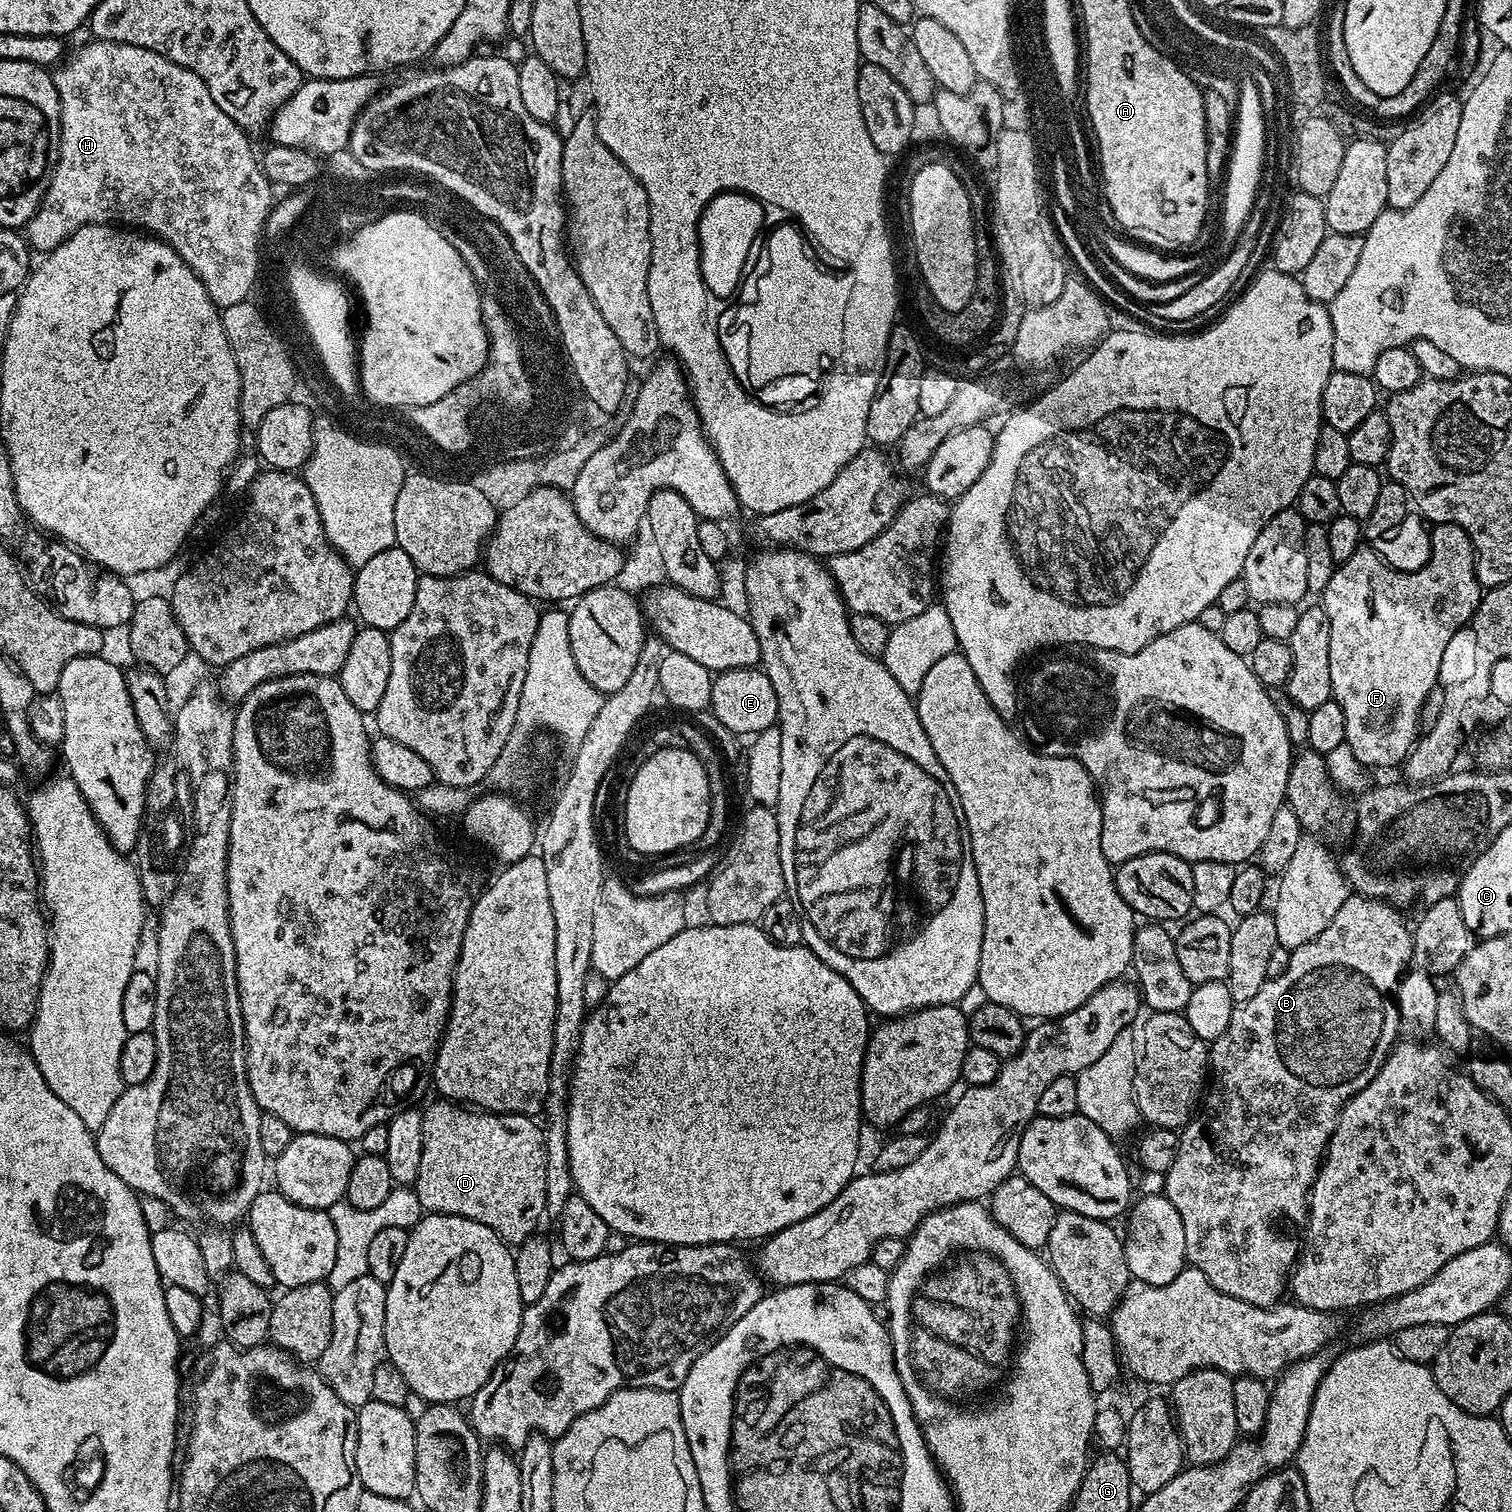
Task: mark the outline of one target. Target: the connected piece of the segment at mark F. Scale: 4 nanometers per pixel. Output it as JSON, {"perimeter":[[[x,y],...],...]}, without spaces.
{"perimeter":[[[1437,524],[1431,529],[1432,549],[1429,561],[1421,569],[1413,572],[1400,572],[1390,567],[1372,546],[1361,546],[1346,558],[1346,562],[1336,565],[1334,578],[1330,578],[1330,586],[1322,593],[1322,607],[1326,610],[1326,618],[1330,626],[1330,686],[1332,687],[1332,699],[1342,706],[1342,714],[1346,717],[1346,738],[1344,743],[1354,750],[1354,758],[1364,765],[1365,769],[1392,768],[1403,765],[1405,757],[1414,744],[1416,732],[1416,720],[1412,715],[1416,708],[1420,707],[1424,698],[1431,692],[1432,687],[1437,687],[1439,681],[1439,667],[1442,664],[1442,656],[1448,648],[1452,648],[1452,639],[1460,627],[1467,625],[1480,605],[1482,589],[1476,577],[1476,551],[1462,526],[1457,524]]]}

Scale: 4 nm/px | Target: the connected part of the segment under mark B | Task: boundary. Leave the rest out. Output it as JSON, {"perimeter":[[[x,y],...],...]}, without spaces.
{"perimeter":[[[1350,894],[1342,906],[1338,906],[1338,914],[1318,934],[1316,940],[1306,942],[1302,946],[1291,949],[1288,954],[1288,965],[1278,978],[1266,979],[1258,991],[1248,1002],[1235,1005],[1230,1014],[1230,1026],[1210,1044],[1210,1087],[1206,1092],[1208,1109],[1204,1113],[1193,1115],[1179,1133],[1176,1157],[1173,1165],[1162,1176],[1162,1192],[1178,1210],[1182,1218],[1183,1231],[1186,1234],[1187,1263],[1193,1268],[1202,1270],[1206,1278],[1222,1294],[1230,1294],[1230,1298],[1238,1298],[1242,1302],[1250,1302],[1254,1306],[1273,1308],[1285,1299],[1286,1289],[1290,1284],[1290,1273],[1298,1259],[1297,1241],[1284,1240],[1276,1223],[1285,1216],[1288,1220],[1303,1221],[1308,1215],[1308,1193],[1318,1174],[1328,1143],[1336,1129],[1340,1112],[1358,1090],[1362,1090],[1378,1074],[1378,1070],[1386,1062],[1388,1051],[1397,1043],[1401,1031],[1400,1015],[1396,1009],[1396,988],[1400,978],[1409,967],[1412,958],[1412,934],[1410,924],[1403,920],[1401,909],[1392,907],[1385,900],[1375,900],[1369,896]]]}

